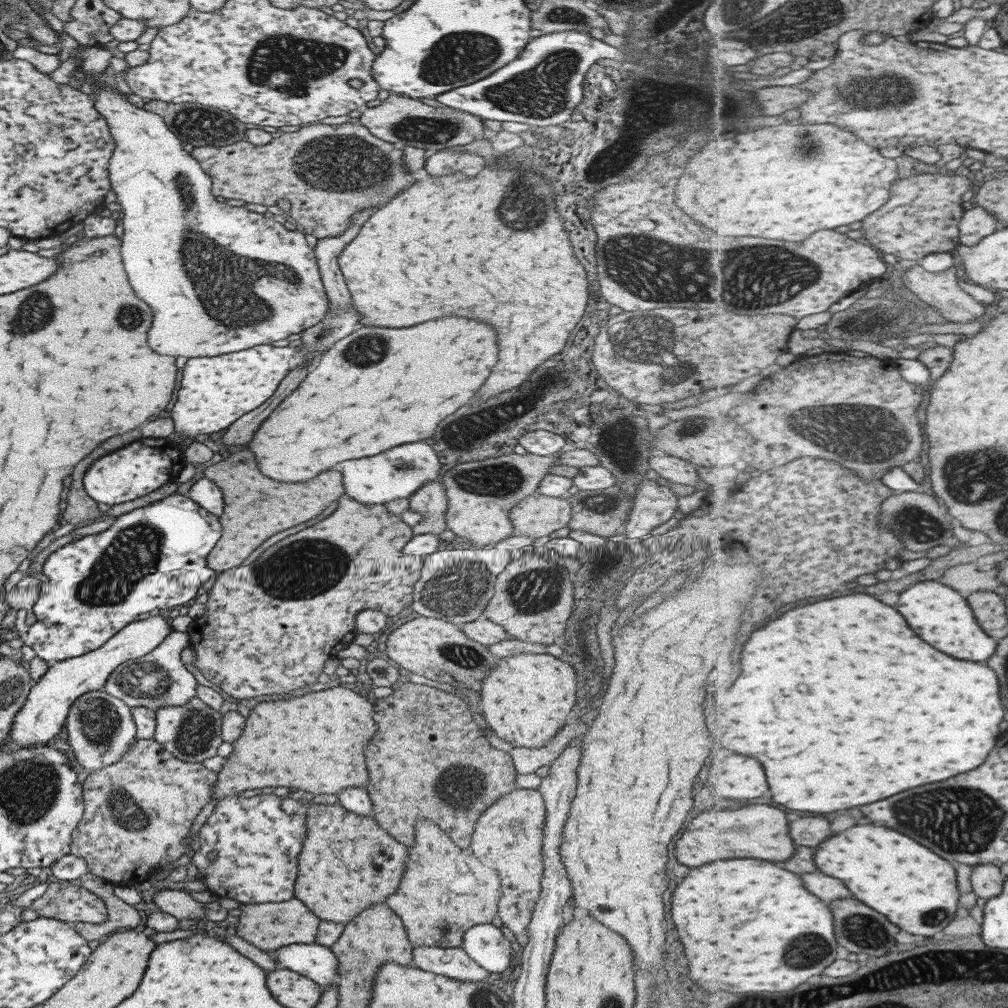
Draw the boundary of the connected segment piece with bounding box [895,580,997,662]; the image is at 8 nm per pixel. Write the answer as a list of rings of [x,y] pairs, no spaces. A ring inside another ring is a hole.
[[[927,580],[915,584],[911,590],[901,594],[901,600],[895,606],[911,624],[911,628],[929,644],[933,644],[941,652],[949,652],[949,656],[957,656],[961,660],[989,660],[997,650],[997,640],[991,638],[983,628],[979,626],[977,618],[973,616],[973,610],[969,602],[953,588]]]

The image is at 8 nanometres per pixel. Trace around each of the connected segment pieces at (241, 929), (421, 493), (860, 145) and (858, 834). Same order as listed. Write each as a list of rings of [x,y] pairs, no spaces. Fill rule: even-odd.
[[[293,897],[283,902],[259,904],[240,904],[240,915],[235,926],[237,936],[247,940],[259,950],[272,952],[281,946],[293,943],[313,943],[317,936],[317,918],[301,904],[301,900]]]
[[[433,480],[417,488],[408,498],[408,508],[417,512],[421,519],[411,527],[411,535],[446,535],[447,526],[444,517],[446,506],[442,483]]]
[[[799,121],[787,122],[787,124],[782,123],[770,126],[770,128],[763,128],[763,130],[755,130],[755,132],[749,132],[749,134],[741,134],[737,138],[731,138],[731,140],[723,140],[723,142],[715,140],[715,142],[705,144],[703,150],[697,156],[693,156],[693,160],[689,160],[689,164],[685,166],[685,172],[677,180],[679,194],[675,196],[675,204],[685,214],[689,214],[693,220],[701,222],[709,230],[715,230],[715,234],[721,234],[721,230],[723,230],[723,234],[727,234],[727,236],[755,236],[755,238],[769,238],[769,240],[803,242],[817,230],[831,230],[831,228],[839,228],[839,226],[859,226],[862,220],[868,218],[872,212],[879,211],[888,202],[892,194],[892,186],[899,178],[898,167],[897,159],[885,158],[879,152],[879,148],[871,148],[871,144],[867,146],[865,140],[859,140],[857,136],[853,136],[853,132],[849,132],[841,126],[830,123],[802,124]]]
[[[875,824],[855,826],[823,842],[815,860],[819,870],[843,880],[857,900],[885,914],[905,932],[929,939],[955,920],[959,890],[953,864],[901,832]],[[937,910],[947,912],[945,920],[939,924],[927,922],[927,916]]]

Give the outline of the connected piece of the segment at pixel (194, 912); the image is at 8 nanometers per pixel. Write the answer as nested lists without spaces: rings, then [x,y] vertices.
[[[158,890],[152,896],[153,903],[160,912],[173,916],[179,920],[206,920],[203,903],[195,901],[189,894],[180,890]]]

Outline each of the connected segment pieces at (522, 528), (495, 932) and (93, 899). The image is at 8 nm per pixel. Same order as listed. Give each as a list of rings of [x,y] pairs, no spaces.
[[[536,490],[509,510],[509,521],[513,525],[511,536],[525,535],[531,540],[547,536],[568,524],[570,508],[565,496],[545,496]]]
[[[475,924],[463,933],[460,946],[488,973],[507,974],[511,964],[511,944],[499,928],[499,924]]]
[[[53,881],[29,908],[35,910],[37,916],[68,923],[99,924],[106,917],[105,903],[101,899],[69,881]]]

